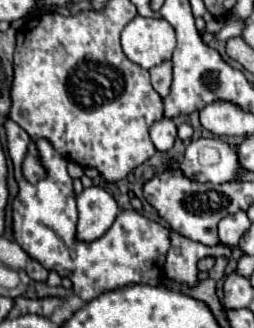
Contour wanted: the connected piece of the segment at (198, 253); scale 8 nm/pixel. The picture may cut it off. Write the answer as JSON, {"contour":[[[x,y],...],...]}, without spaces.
{"contour":[[[171,232],[169,238],[171,238],[171,246],[169,246],[169,252],[167,252],[165,274],[171,280],[183,282],[187,286],[195,286],[197,284],[197,264],[193,264],[193,262],[199,262],[205,256],[229,254],[229,248],[225,248],[223,244],[203,246],[199,242],[183,238],[177,232]]]}

